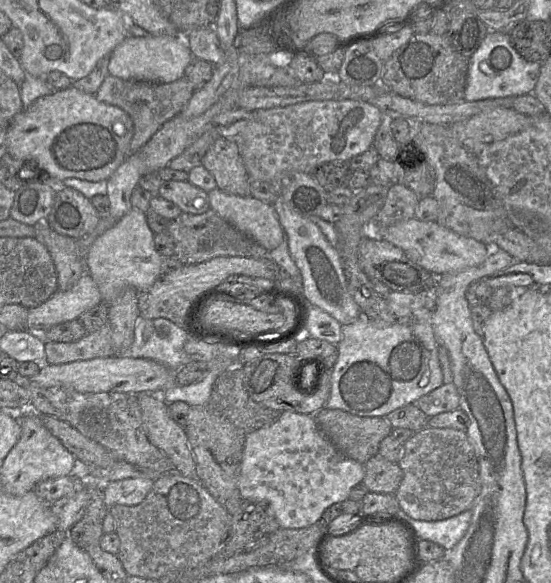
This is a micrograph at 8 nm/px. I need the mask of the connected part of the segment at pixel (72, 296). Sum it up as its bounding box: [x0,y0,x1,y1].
[27,272,102,334]

